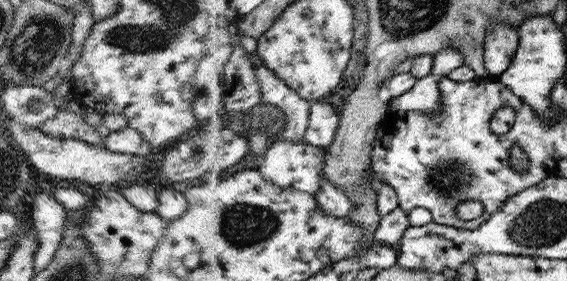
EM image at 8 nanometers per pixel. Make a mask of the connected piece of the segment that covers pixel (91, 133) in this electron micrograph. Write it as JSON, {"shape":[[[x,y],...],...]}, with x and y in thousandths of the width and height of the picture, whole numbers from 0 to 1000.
{"shape":[[[102,395],[99,413],[78,434],[69,463],[83,484],[109,495],[136,495],[159,516],[183,523],[183,491],[171,470],[171,456],[150,434],[148,406],[120,395]]]}

